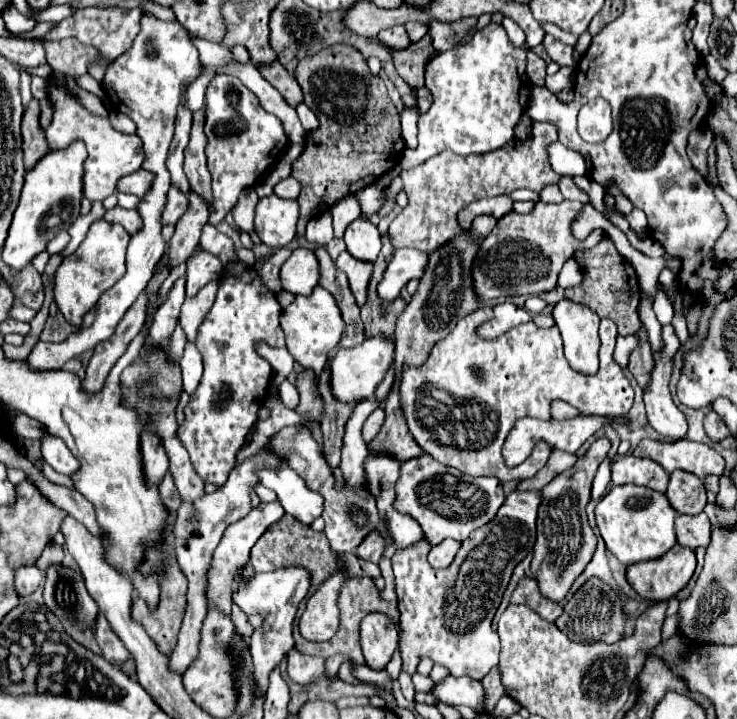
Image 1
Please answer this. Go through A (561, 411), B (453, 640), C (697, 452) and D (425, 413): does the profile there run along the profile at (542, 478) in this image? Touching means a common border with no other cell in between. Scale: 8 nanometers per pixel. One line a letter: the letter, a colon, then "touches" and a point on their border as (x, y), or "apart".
A: apart
B: touches (528, 490)
C: apart
D: touches (539, 469)

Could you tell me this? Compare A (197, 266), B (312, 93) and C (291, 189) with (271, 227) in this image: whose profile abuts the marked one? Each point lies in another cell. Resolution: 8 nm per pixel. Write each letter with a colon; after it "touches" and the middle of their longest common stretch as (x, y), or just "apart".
A: apart
B: touches (298, 216)
C: touches (283, 197)

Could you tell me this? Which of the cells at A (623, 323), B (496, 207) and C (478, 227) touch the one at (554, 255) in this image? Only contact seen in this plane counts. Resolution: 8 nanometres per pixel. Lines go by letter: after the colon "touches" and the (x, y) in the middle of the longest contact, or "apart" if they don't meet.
A: touches (588, 248)
B: touches (506, 214)
C: touches (490, 231)

